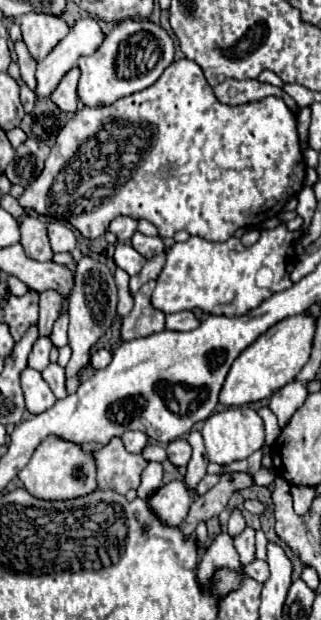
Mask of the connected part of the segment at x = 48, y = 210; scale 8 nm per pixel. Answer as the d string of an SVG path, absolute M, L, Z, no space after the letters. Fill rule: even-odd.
M183 58L173 62L163 74L161 80L157 80L157 84L153 84L153 88L145 88L145 92L135 92L133 96L121 98L119 102L111 104L111 106L103 106L103 108L83 108L79 110L59 132L57 136L57 144L51 148L49 158L45 160L45 168L41 172L41 176L37 176L37 180L33 184L29 184L23 194L17 198L17 202L27 208L27 210L35 210L37 214L45 214L45 216L57 216L59 220L69 222L71 226L75 226L85 238L99 238L101 234L105 234L109 222L117 216L131 216L131 218L145 218L149 222L153 222L159 230L161 238L171 238L175 232L179 230L187 230L189 234L201 236L205 240L215 240L215 242L225 242L229 236L233 236L235 230L243 228L243 226L259 226L261 222L273 218L279 214L279 202L281 202L281 210L283 206L299 194L299 190L303 188L303 180L305 180L305 160L299 148L299 138L297 138L297 120L295 114L285 106L285 102L281 98L269 96L265 100L259 102L249 102L249 104L241 104L241 106L225 106L221 104L215 94L213 88L207 84L203 70ZM117 110L139 110L139 124L131 124L127 122L125 114L117 112Z

